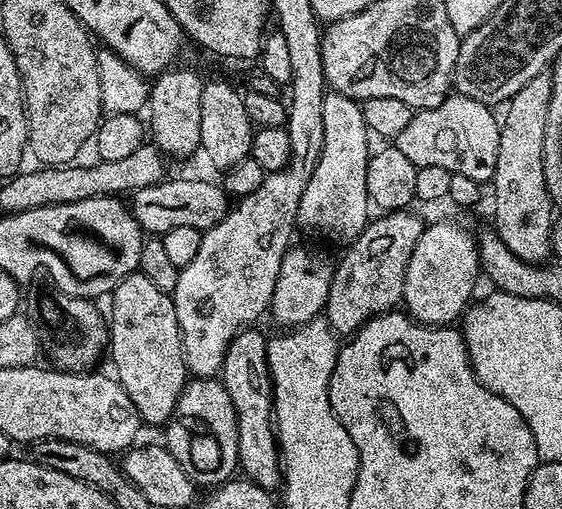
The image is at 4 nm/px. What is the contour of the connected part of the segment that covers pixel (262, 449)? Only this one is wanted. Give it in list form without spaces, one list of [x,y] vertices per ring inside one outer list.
[[[250,326],[240,332],[231,342],[221,367],[223,383],[237,415],[237,433],[239,434],[239,468],[242,473],[258,487],[273,490],[283,480],[283,465],[279,455],[279,445],[275,435],[275,417],[273,415],[273,386],[269,378],[269,350],[267,336],[256,332]]]

